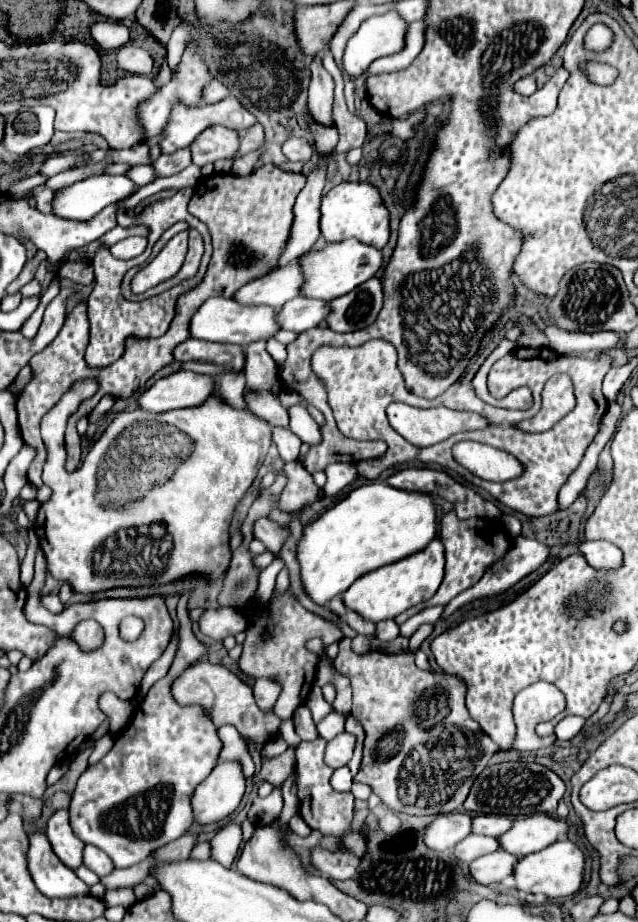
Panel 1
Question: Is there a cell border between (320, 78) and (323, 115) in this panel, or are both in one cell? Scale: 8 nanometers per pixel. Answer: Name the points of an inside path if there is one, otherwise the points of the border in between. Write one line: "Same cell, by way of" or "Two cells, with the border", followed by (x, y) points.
Same cell, by way of (321, 96)

